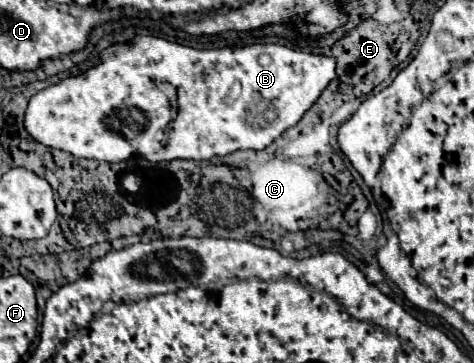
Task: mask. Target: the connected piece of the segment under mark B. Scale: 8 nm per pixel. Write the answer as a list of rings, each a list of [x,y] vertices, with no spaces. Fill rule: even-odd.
[[[134,35],[128,43],[116,43],[106,47],[100,53],[100,63],[94,65],[92,69],[78,73],[78,75],[70,75],[54,85],[48,85],[46,89],[38,91],[26,109],[26,131],[30,133],[32,139],[48,145],[48,147],[56,147],[62,151],[72,153],[74,157],[86,157],[86,159],[96,159],[96,161],[126,161],[134,155],[140,155],[148,161],[174,161],[174,159],[192,159],[192,161],[204,161],[210,159],[214,155],[228,155],[232,151],[238,149],[266,149],[276,137],[280,137],[288,127],[294,127],[302,115],[316,103],[316,99],[320,97],[320,93],[328,87],[328,83],[336,79],[336,57],[328,57],[328,55],[314,55],[314,53],[304,53],[304,51],[294,51],[290,47],[284,45],[244,45],[244,47],[234,47],[228,49],[224,47],[222,51],[216,49],[194,49],[194,47],[186,47],[180,43],[170,43],[166,39],[160,37],[152,37],[152,35]]]

